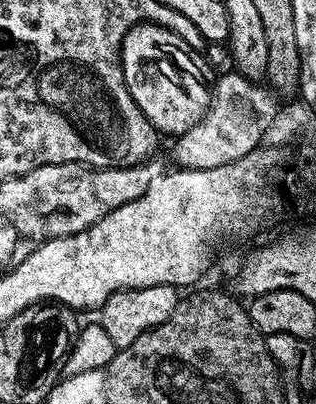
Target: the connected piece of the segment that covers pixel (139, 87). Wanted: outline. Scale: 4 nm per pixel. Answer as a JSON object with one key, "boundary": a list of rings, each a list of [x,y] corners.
{"boundary":[[[153,23],[132,27],[122,40],[120,64],[124,71],[124,83],[140,109],[159,134],[187,133],[210,106],[211,86],[206,85],[199,54],[184,43],[172,31]]]}

